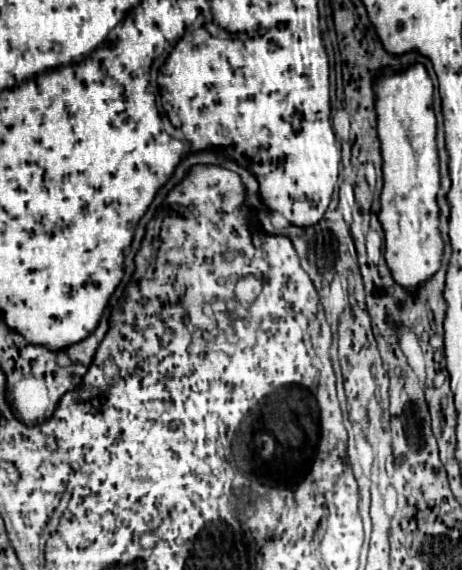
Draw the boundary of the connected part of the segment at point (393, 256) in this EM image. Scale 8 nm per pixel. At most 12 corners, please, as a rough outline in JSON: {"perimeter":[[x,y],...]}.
{"perimeter":[[376,80],[380,224],[394,280],[442,260],[432,80]]}

